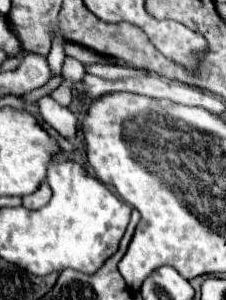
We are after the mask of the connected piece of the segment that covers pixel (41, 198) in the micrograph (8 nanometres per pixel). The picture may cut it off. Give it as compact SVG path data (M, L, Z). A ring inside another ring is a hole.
M44 182L34 194L28 194L28 196L22 198L22 206L24 206L24 208L30 208L30 210L38 210L38 208L42 208L44 204L48 204L50 196L52 196L52 190L50 190L48 184Z

